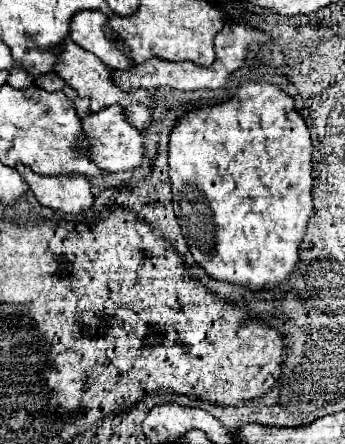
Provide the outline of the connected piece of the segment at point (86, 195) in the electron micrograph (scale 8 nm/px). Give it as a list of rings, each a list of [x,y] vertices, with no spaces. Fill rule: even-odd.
[[[16,164],[16,170],[26,180],[42,206],[60,210],[64,214],[80,214],[94,204],[90,184],[82,174],[42,176],[24,164]]]

